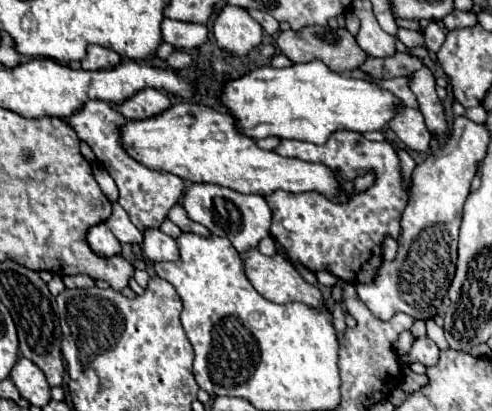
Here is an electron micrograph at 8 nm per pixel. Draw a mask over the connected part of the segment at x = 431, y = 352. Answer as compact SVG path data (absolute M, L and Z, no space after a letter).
M423 337L423 339L415 339L411 351L407 355L401 357L401 363L423 363L425 367L431 367L431 365L437 365L439 361L439 349L437 345L429 339L429 337Z

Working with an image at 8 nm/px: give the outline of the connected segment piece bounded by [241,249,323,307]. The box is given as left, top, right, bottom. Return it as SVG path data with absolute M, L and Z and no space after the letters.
M247 249L245 253L241 253L241 259L243 259L243 265L245 265L245 275L247 279L251 281L251 285L269 301L273 303L291 303L291 301L299 301L299 303L305 303L305 305L311 305L311 307L319 307L323 303L323 295L321 291L307 283L295 269L295 265L291 261L287 261L285 255L281 253L275 253L271 257L263 255L259 249Z

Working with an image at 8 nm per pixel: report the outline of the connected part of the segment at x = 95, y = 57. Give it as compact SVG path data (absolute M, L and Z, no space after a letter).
M89 45L87 57L81 61L81 69L97 71L97 69L115 67L117 63L121 63L121 57L115 51L107 49L107 47L99 47L99 45Z

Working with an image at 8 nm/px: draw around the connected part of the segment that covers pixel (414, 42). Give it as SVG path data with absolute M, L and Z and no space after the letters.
M399 29L397 33L397 39L405 45L405 47L419 47L419 45L425 45L425 39L419 31L409 31L409 29Z

